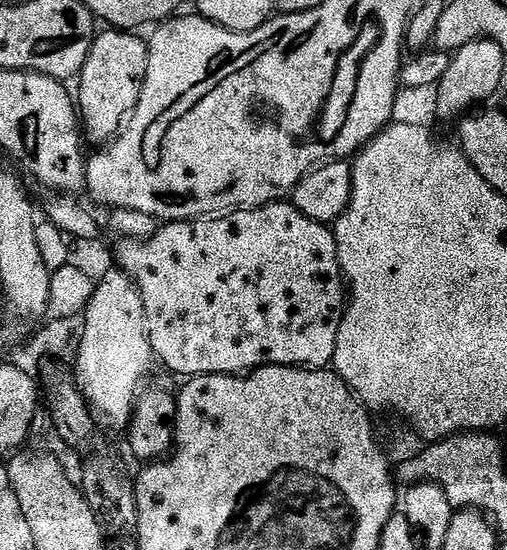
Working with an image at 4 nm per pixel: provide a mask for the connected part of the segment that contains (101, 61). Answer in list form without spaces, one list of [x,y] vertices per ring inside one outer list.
[[[105,29],[105,32],[98,34],[96,38],[94,38],[93,44],[91,45],[91,53],[87,53],[87,61],[83,65],[83,69],[81,70],[81,74],[79,76],[79,82],[75,87],[75,103],[79,108],[79,119],[83,124],[83,135],[86,140],[89,139],[93,143],[101,143],[97,145],[105,145],[110,141],[117,138],[119,132],[122,130],[123,124],[132,116],[133,111],[137,108],[137,102],[139,101],[139,97],[141,96],[141,90],[143,89],[143,85],[145,84],[145,74],[147,73],[147,61],[149,60],[149,45],[148,42],[144,38],[140,39],[140,34],[130,33],[127,31],[118,31],[116,29]]]

